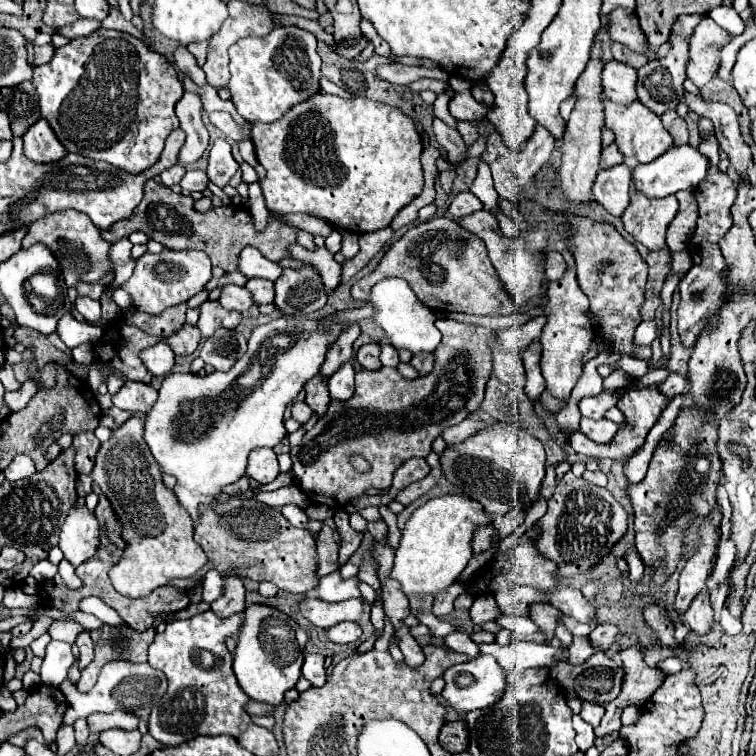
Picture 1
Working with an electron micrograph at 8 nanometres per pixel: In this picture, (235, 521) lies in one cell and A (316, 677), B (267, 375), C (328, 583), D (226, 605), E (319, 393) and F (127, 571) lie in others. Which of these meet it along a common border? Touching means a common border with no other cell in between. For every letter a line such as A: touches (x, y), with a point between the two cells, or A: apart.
A: apart
B: touches (200, 510)
C: touches (313, 587)
D: touches (237, 575)
E: apart
F: touches (201, 548)

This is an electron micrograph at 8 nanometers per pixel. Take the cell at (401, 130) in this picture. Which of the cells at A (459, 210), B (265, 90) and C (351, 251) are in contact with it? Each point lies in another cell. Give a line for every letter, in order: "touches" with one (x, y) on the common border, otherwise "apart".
A: apart
B: touches (286, 111)
C: touches (349, 232)

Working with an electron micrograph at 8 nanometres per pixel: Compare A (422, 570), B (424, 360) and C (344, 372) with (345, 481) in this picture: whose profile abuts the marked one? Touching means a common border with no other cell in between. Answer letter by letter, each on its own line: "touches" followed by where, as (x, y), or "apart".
A: apart
B: touches (432, 368)
C: touches (352, 394)

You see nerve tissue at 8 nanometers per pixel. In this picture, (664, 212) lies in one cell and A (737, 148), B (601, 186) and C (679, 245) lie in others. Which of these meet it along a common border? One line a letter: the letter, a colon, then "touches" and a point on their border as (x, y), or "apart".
A: apart
B: touches (629, 202)
C: touches (672, 220)

